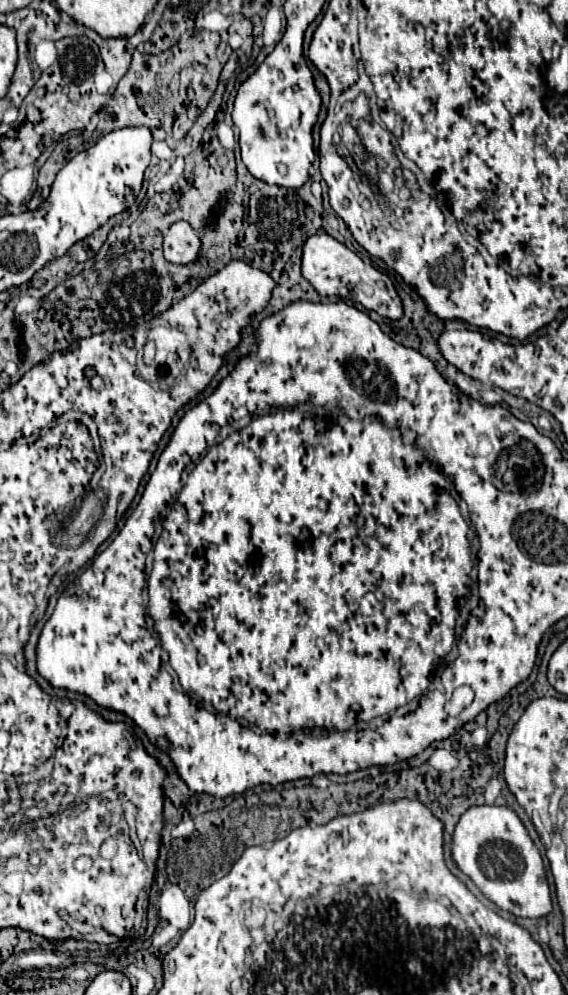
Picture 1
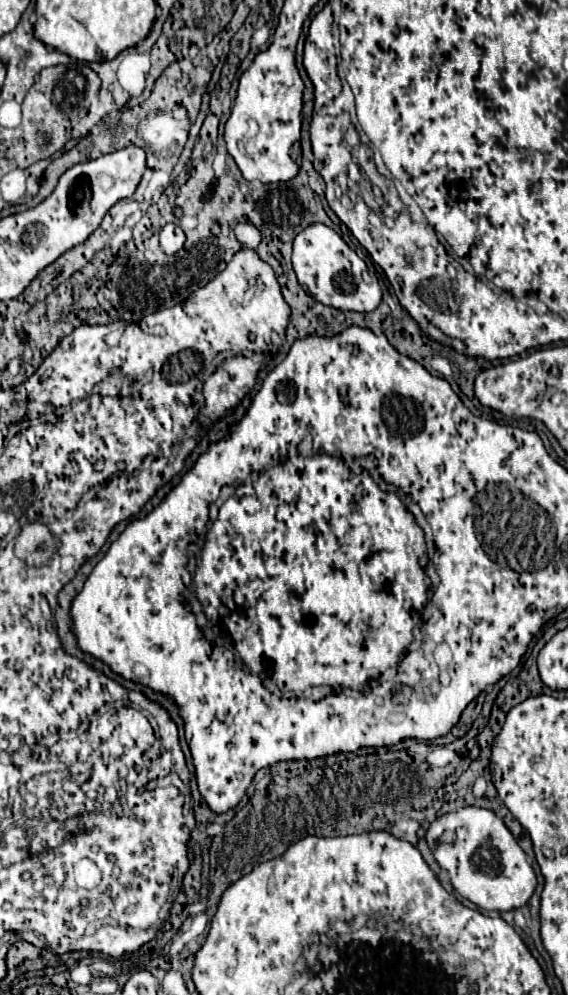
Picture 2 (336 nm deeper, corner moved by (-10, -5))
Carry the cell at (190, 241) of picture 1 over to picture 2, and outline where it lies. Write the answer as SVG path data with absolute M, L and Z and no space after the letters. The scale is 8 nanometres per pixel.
M167 224L161 230L159 242L161 242L161 248L165 254L177 254L185 244L185 234L177 224Z

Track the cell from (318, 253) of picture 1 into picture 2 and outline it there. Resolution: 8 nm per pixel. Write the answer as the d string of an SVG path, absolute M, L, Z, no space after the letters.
M311 224L293 242L293 268L299 284L319 302L355 312L373 312L383 298L383 290L373 282L367 264L343 242L343 238L325 224Z

